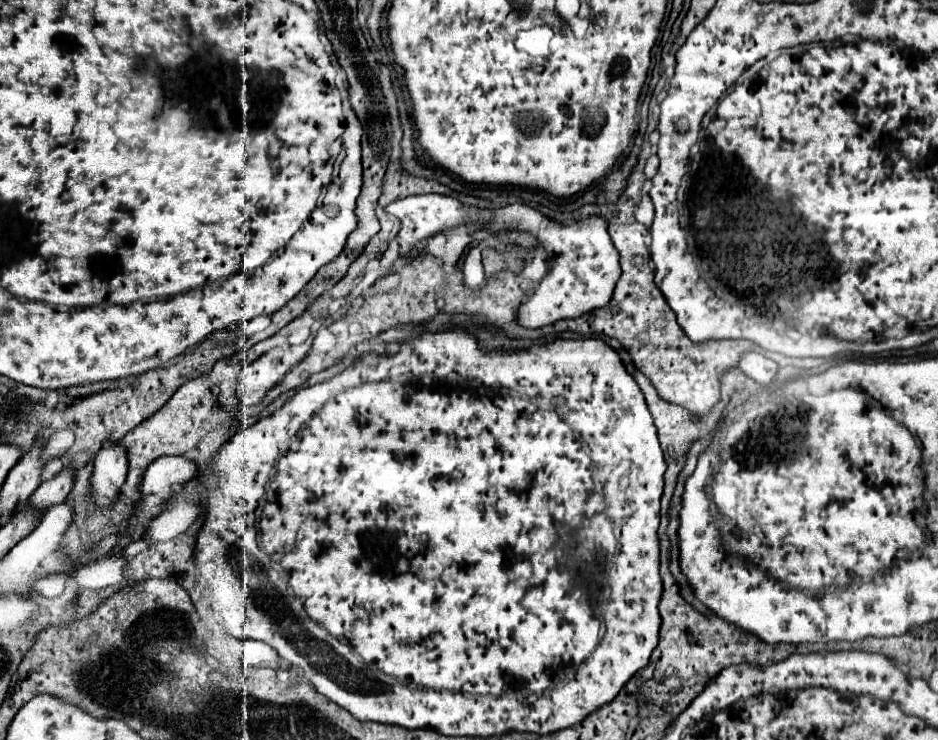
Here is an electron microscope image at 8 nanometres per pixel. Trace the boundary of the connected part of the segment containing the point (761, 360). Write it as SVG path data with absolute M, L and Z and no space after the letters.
M746 352L740 362L738 362L738 368L750 376L752 380L760 382L760 384L770 384L776 370L778 370L778 364L764 358L760 352Z

